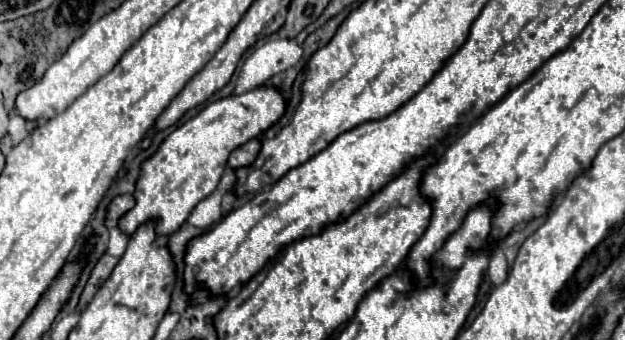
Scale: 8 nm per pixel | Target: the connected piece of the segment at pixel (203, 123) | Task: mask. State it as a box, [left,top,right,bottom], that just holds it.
[118,86,286,236]

